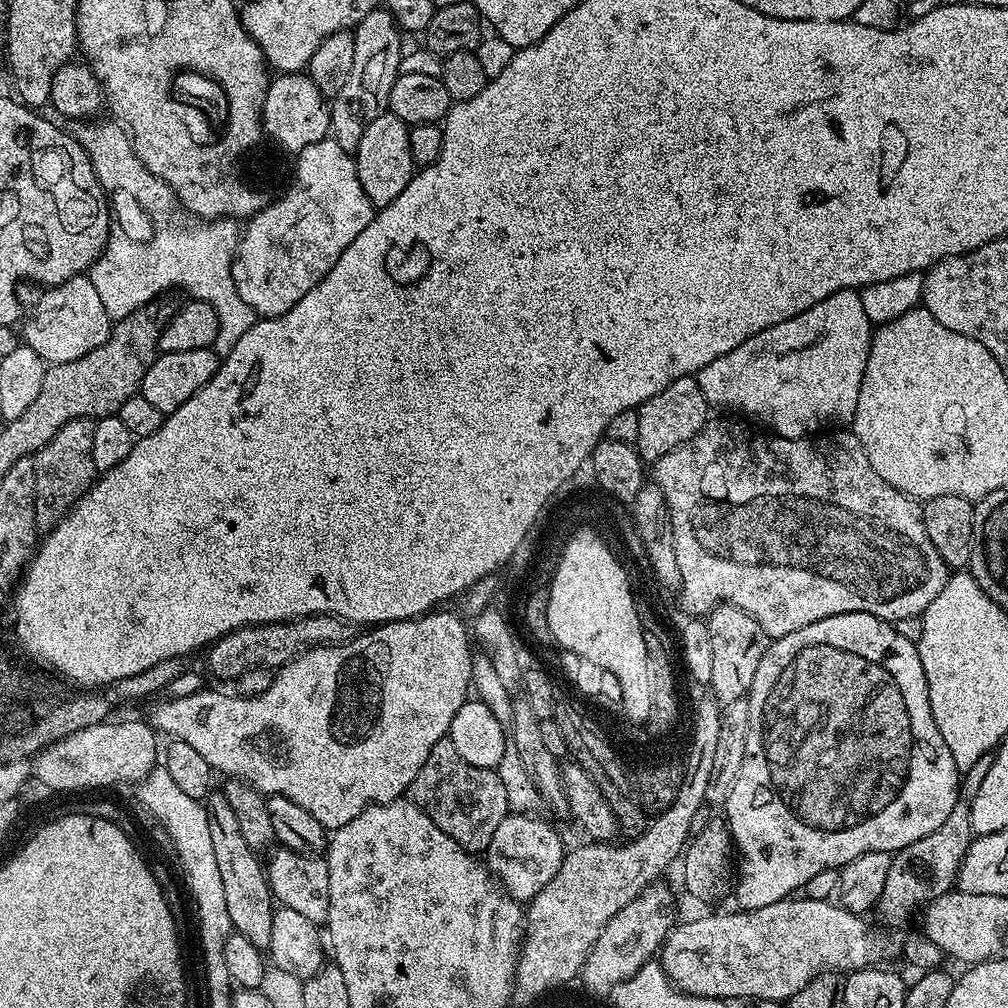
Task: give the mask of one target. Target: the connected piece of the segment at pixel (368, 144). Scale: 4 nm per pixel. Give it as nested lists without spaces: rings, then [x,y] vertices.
[[[385,110],[370,126],[366,126],[362,142],[358,142],[354,159],[358,170],[358,182],[364,184],[366,198],[374,206],[383,206],[394,202],[402,190],[412,181],[414,165],[410,158],[410,138],[408,137],[409,125],[394,113]]]

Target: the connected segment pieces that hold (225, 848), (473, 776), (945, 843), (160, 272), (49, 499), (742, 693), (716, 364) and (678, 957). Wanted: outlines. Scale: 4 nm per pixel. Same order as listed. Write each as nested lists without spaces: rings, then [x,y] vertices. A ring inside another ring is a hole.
[[[214,790],[206,801],[210,818],[210,839],[214,845],[214,855],[218,871],[222,877],[222,887],[226,898],[226,911],[235,931],[241,932],[254,946],[267,950],[270,946],[270,926],[274,911],[274,897],[268,885],[268,873],[261,857],[246,842],[238,818],[230,802],[226,802],[223,791]]]
[[[448,738],[438,741],[434,750],[430,750],[430,758],[422,762],[422,770],[418,770],[410,789],[410,799],[431,818],[434,826],[438,826],[438,830],[454,838],[454,842],[458,842],[458,846],[465,848],[469,854],[487,853],[490,838],[494,838],[494,830],[498,830],[499,824],[510,814],[506,786],[502,786],[502,778],[496,769],[470,765],[458,754],[454,742]]]
[[[991,755],[978,758],[978,762],[970,766],[970,770],[962,773],[960,799],[951,808],[946,822],[942,822],[942,826],[934,830],[934,834],[924,834],[922,838],[918,838],[918,842],[908,844],[892,856],[890,875],[886,878],[886,886],[882,890],[878,905],[878,913],[880,912],[885,925],[904,926],[902,924],[907,922],[908,915],[915,908],[916,911],[923,909],[924,905],[934,898],[953,891],[956,875],[960,869],[960,860],[974,839],[969,802],[974,798],[974,794],[978,794],[978,786],[982,786],[991,765]]]
[[[96,118],[91,122],[77,123],[70,135],[80,143],[82,150],[86,150],[94,174],[110,201],[110,235],[90,269],[90,279],[94,282],[94,290],[98,290],[98,298],[102,298],[102,306],[106,306],[106,314],[117,322],[155,298],[171,293],[171,288],[181,288],[182,291],[189,292],[187,295],[191,299],[214,306],[220,319],[214,351],[220,358],[230,354],[230,350],[234,350],[235,344],[241,340],[242,334],[246,334],[246,330],[250,330],[250,326],[254,326],[258,319],[256,312],[246,306],[246,302],[242,302],[242,294],[238,294],[232,277],[232,257],[236,254],[236,245],[242,235],[241,225],[236,225],[239,223],[232,218],[209,222],[185,211],[172,187],[150,174],[150,170],[146,170],[134,150],[131,135],[111,119],[99,120]]]
[[[95,419],[67,421],[54,434],[54,438],[35,454],[36,526],[41,533],[51,532],[96,483],[98,473],[94,466],[95,429]]]
[[[718,604],[706,617],[710,630],[710,647],[714,658],[711,659],[710,692],[717,703],[725,706],[745,699],[752,688],[754,674],[758,674],[758,662],[766,654],[770,637],[746,610],[733,604]]]
[[[854,288],[838,290],[822,302],[802,310],[778,326],[770,326],[754,338],[746,338],[742,346],[734,346],[730,354],[714,358],[710,366],[702,366],[695,377],[709,405],[741,412],[749,421],[763,426],[769,433],[791,440],[803,440],[825,430],[840,430],[851,425],[854,410],[858,410],[858,390],[862,390],[862,374],[866,370],[866,358],[870,354],[874,325],[866,318],[859,291]]]
[[[789,898],[786,900],[779,900],[778,902],[770,902],[770,906],[762,906],[758,910],[740,910],[741,912],[728,912],[725,916],[700,916],[697,920],[688,920],[677,923],[669,932],[668,937],[660,946],[658,953],[658,962],[664,967],[664,972],[670,978],[670,982],[675,988],[686,994],[694,994],[702,998],[714,998],[715,1000],[723,1000],[731,1002],[736,1000],[739,996],[749,996],[753,1002],[762,1000],[779,1000],[781,1002],[790,999],[794,994],[798,994],[798,990],[802,990],[802,986],[806,986],[814,977],[820,975],[821,972],[835,970],[840,974],[847,974],[850,972],[857,972],[860,968],[869,966],[878,966],[883,962],[890,962],[888,960],[896,958],[899,955],[905,956],[914,967],[920,968],[916,970],[936,970],[941,967],[940,960],[942,961],[942,953],[940,948],[930,942],[930,938],[923,934],[908,934],[902,930],[893,930],[888,926],[879,926],[880,928],[868,928],[868,924],[863,915],[851,912],[845,908],[841,908],[839,903],[833,902],[831,899],[827,900],[811,900],[809,898]]]

